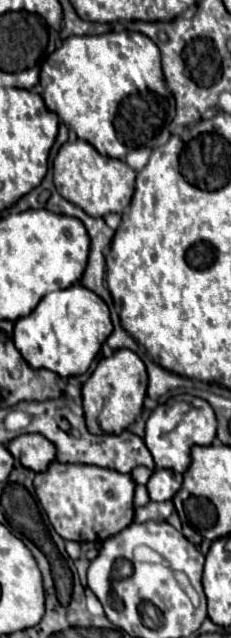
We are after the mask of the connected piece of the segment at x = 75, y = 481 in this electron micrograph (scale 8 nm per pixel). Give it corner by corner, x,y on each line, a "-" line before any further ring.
51,462
45,472
35,476
33,486
51,526
65,540
103,542
133,522
135,482
131,474
87,464
79,466

